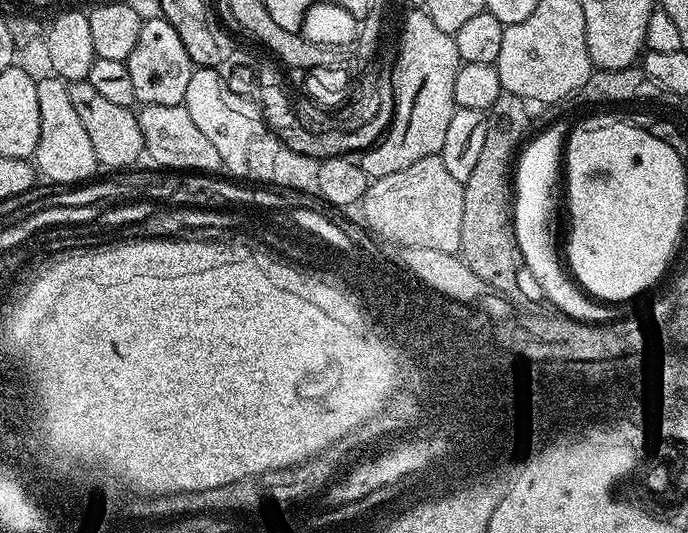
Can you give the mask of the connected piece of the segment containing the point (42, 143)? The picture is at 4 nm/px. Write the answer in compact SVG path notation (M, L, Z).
M55 74L47 75L41 75L36 82L40 129L34 163L39 175L56 186L76 186L91 181L96 176L95 172L98 172L94 145L70 102L68 84Z

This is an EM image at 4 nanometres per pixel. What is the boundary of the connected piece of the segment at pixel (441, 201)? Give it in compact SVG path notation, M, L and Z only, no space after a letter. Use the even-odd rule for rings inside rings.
M439 156L418 158L414 166L406 166L406 170L398 170L398 174L386 174L382 178L372 180L368 185L364 199L360 201L359 211L364 211L364 220L384 240L392 244L400 244L401 249L421 248L422 250L442 250L459 253L462 238L462 198L464 185L446 171L446 166Z

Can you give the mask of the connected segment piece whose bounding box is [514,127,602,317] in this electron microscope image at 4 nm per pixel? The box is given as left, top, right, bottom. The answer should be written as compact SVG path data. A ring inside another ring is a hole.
M547 127L534 136L523 145L514 165L514 215L518 246L522 246L522 256L528 256L532 272L540 276L540 284L548 288L548 296L552 296L560 308L568 308L573 317L597 317L602 312L602 306L590 306L590 302L582 298L580 284L566 282L570 272L566 256L560 256L560 248L554 252L550 250L550 210L552 204L560 204L560 160L556 160L560 152L552 152L552 140L556 140L556 136L552 136Z

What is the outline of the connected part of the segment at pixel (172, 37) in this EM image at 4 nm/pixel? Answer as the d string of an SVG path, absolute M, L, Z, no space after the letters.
M156 14L153 20L144 20L142 30L138 30L138 42L134 50L130 50L126 63L134 85L137 105L183 104L194 65L190 54L186 54L186 46L182 46L182 38L178 38L178 30L174 30L174 26L170 26L163 15Z

